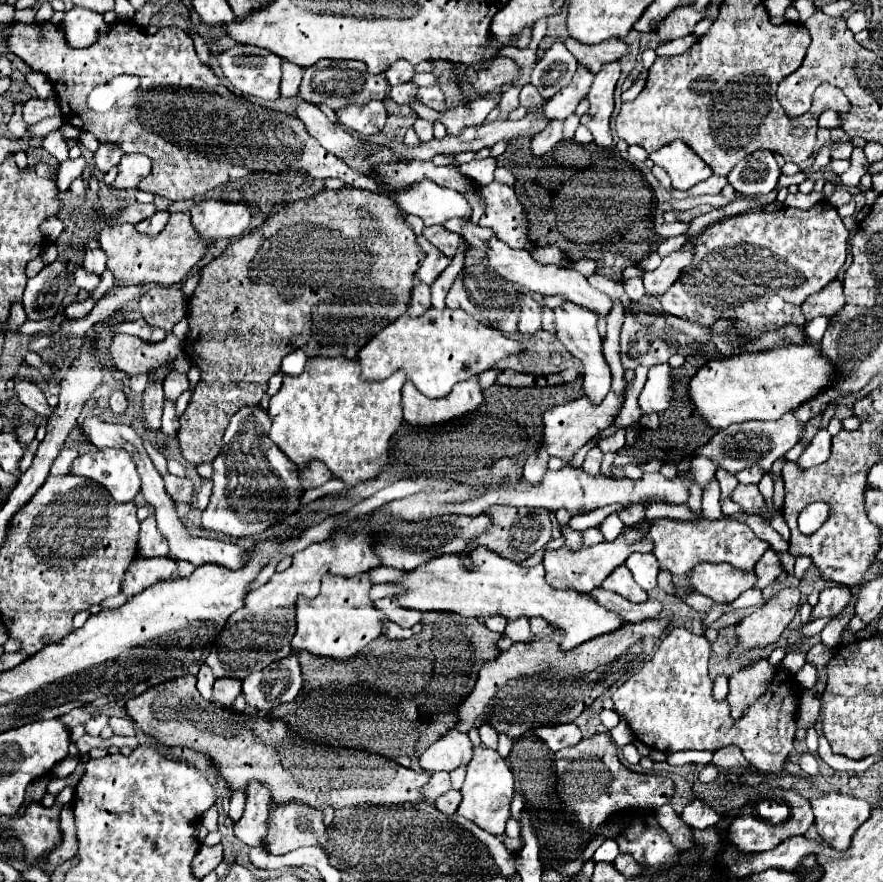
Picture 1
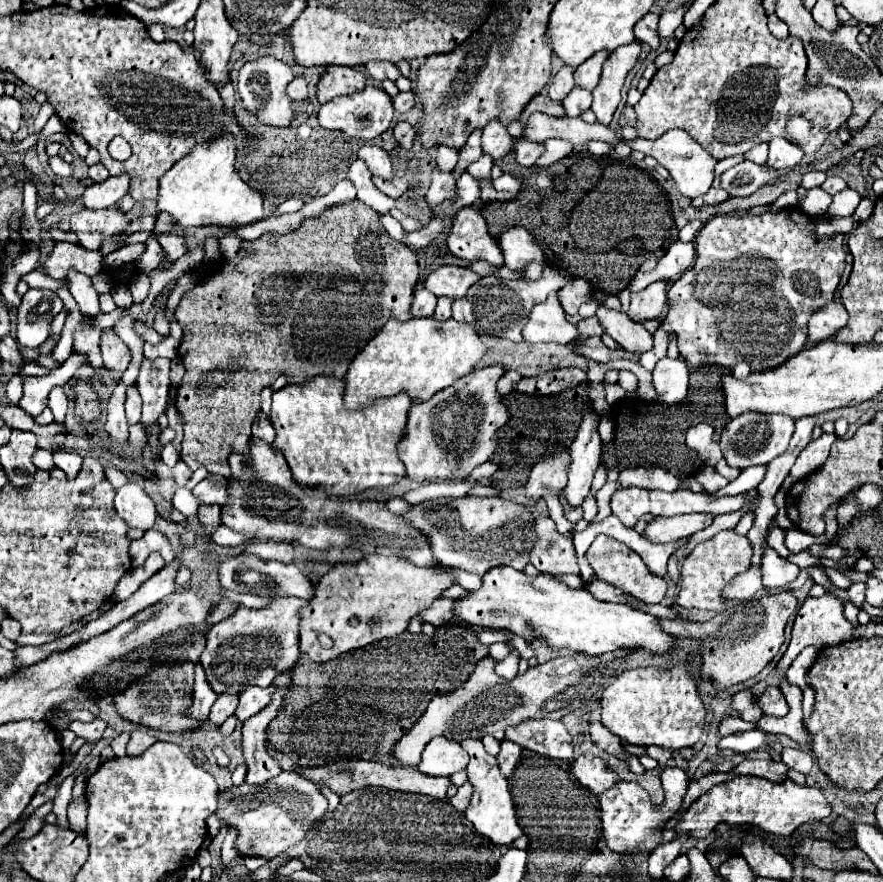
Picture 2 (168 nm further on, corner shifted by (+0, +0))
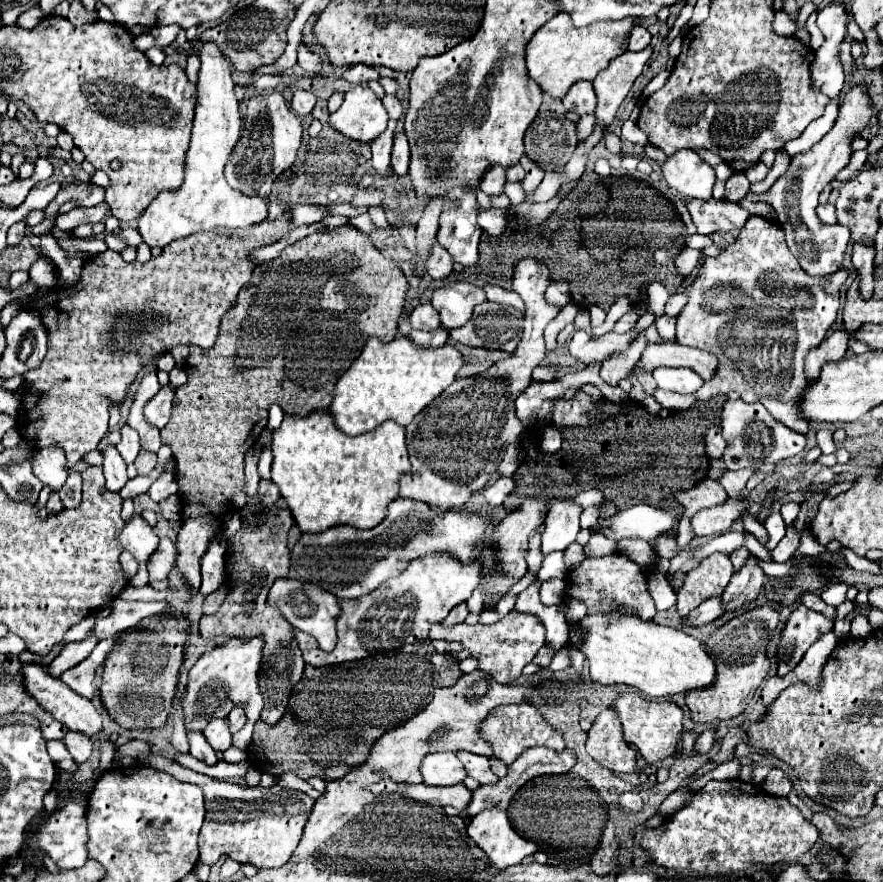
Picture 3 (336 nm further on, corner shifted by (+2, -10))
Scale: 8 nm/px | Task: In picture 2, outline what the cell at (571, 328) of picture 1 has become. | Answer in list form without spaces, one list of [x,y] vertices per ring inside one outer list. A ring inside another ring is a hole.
[[[587,409],[583,415],[583,423],[575,441],[571,443],[571,463],[567,471],[567,485],[563,489],[563,497],[571,509],[581,507],[585,497],[589,495],[589,487],[599,467],[601,457],[601,437],[597,433],[599,415],[593,409]]]

